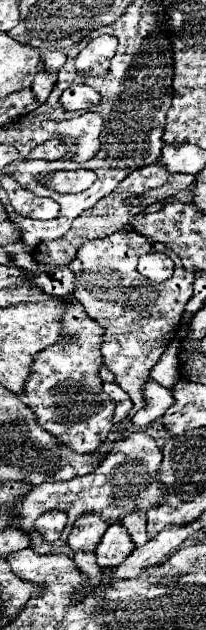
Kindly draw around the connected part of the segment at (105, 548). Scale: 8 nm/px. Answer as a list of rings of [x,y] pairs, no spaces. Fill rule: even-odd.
[[[114,522],[104,532],[104,536],[96,548],[96,558],[98,558],[100,568],[116,568],[118,564],[122,564],[128,558],[128,554],[132,550],[134,550],[134,544],[132,544],[128,532],[124,530],[122,524]]]

